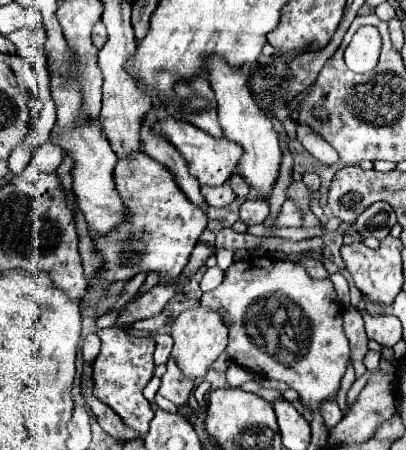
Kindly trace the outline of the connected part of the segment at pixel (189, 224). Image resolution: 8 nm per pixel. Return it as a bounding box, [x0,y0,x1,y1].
[91,150,207,284]

